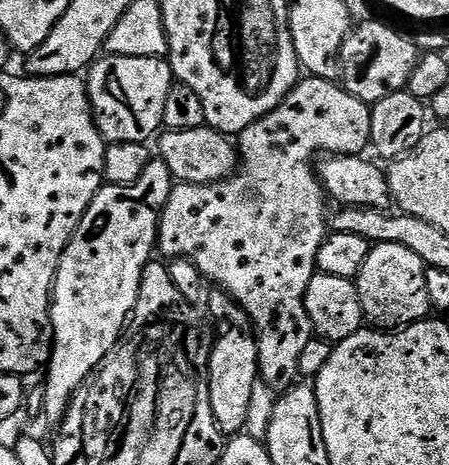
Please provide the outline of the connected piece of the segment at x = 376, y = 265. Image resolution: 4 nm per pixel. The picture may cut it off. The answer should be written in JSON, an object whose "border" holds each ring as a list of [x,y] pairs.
{"border":[[[381,242],[372,245],[357,279],[364,315],[370,321],[372,318],[376,327],[387,332],[424,321],[432,313],[429,292],[425,292],[427,267],[427,263],[421,260],[421,256],[417,256],[417,252],[401,248],[401,244]]]}

